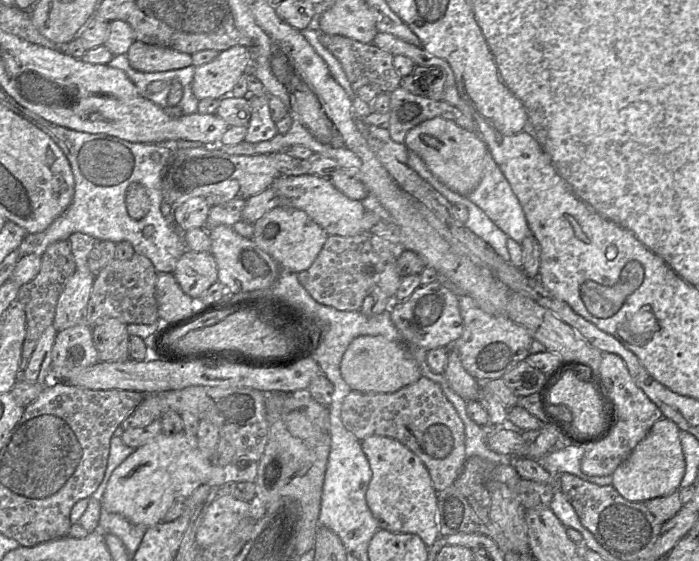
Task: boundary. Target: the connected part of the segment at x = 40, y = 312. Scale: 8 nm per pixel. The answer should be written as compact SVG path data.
M68 240L56 241L43 253L41 268L36 277L20 287L16 301L23 305L26 314L26 335L21 354L22 370L29 362L42 333L53 324L59 297L76 270L77 266Z

